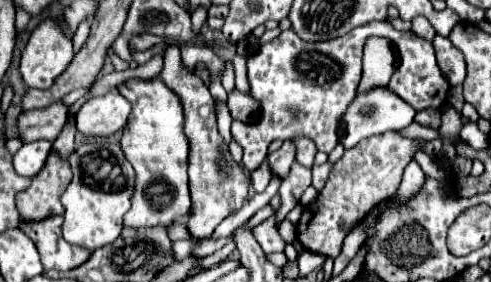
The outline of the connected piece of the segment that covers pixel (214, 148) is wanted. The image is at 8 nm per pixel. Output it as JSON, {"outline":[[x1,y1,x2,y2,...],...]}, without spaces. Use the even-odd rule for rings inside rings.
{"outline":[[166,50,164,68,160,72,162,82,180,98,184,108,184,134,188,138,190,154,188,154,188,178,190,178,190,214,188,214,188,230,192,238,210,238,216,226,230,214,238,212,248,198,250,180,242,166,234,162,228,150,228,142,220,136,216,128,216,108,214,98,208,92,208,86,194,74,186,72,180,60,180,50]]}

